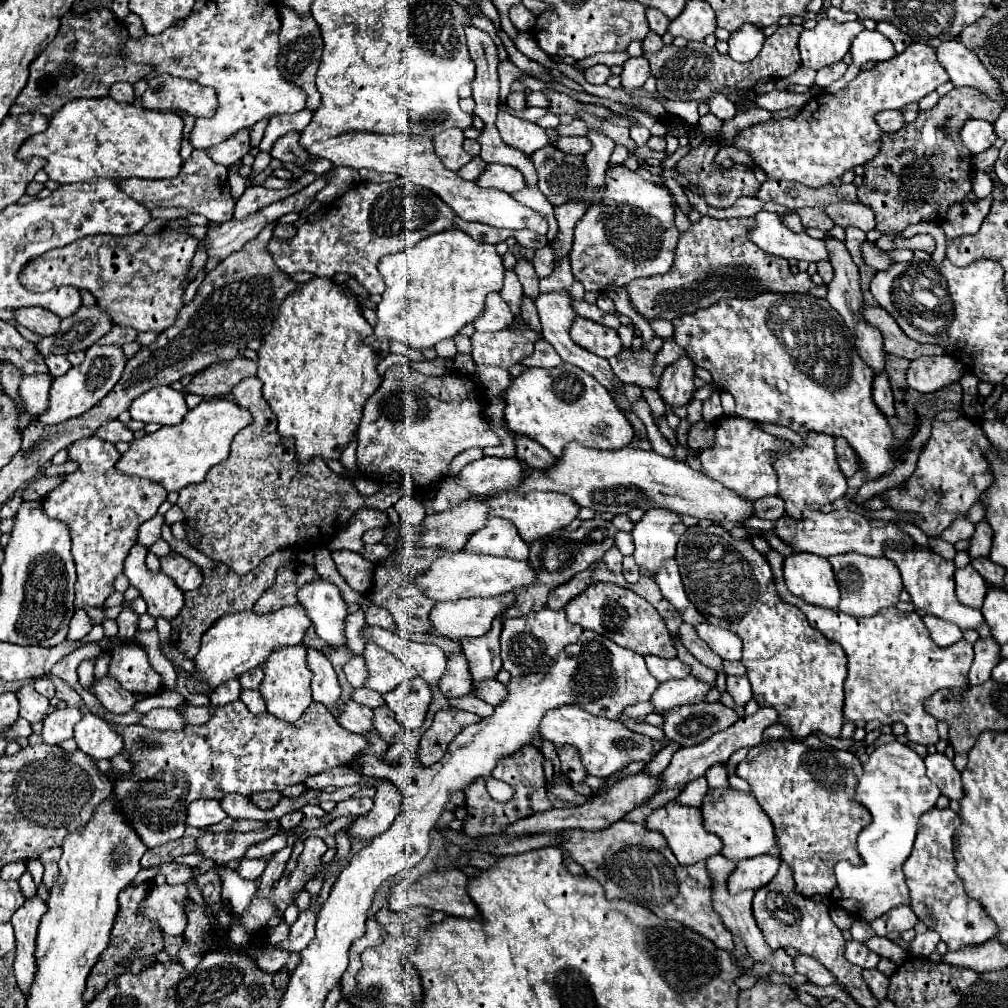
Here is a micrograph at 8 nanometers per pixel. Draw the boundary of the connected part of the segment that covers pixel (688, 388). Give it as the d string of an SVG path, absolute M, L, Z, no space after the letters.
M680 357L664 369L658 393L670 407L686 405L690 401L694 393L694 367L690 357Z

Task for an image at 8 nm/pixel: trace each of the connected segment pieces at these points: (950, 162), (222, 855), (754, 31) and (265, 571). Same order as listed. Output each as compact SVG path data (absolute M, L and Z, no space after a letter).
M956 87L940 97L934 109L920 111L914 123L908 123L896 133L882 135L880 153L864 165L864 183L858 187L858 201L872 207L882 235L898 237L908 225L924 219L940 223L954 203L968 201L966 195L972 191L970 175L974 169L972 155L962 147L960 129L968 119L976 117L996 121L1002 109L1000 103L984 99L984 95L972 87Z
M270 821L266 829L262 831L250 831L250 833L206 833L198 837L198 851L204 853L204 857L214 859L218 865L226 865L230 859L242 859L246 849L254 843L260 843L274 833L278 833L280 823Z
M744 25L740 31L736 31L736 33L730 35L730 39L728 39L728 45L730 45L728 55L734 61L748 63L748 61L756 59L756 55L760 53L764 39L766 37L764 37L764 33L758 27Z
M170 525L162 527L162 537L168 541L170 549L184 555L186 559L190 559L192 563L196 563L202 571L202 585L194 591L184 593L184 607L180 611L180 615L174 619L172 625L172 645L184 653L188 659L192 659L196 655L196 651L200 651L200 639L204 635L204 631L222 615L226 613L236 613L236 611L244 611L244 609L252 609L256 599L266 591L266 587L270 587L276 581L276 573L280 567L284 567L284 563L296 561L296 553L284 549L284 551L276 551L272 555L268 555L268 559L264 559L264 563L260 563L260 567L256 567L256 571L250 571L248 575L236 575L234 571L228 571L228 567L224 567L224 563L216 563L212 559L208 559L204 553L200 553L196 547L188 545L186 541L178 541L170 535Z

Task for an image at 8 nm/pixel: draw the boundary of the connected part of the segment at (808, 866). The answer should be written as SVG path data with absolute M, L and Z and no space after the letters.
M808 735L804 739L802 757L792 759L790 749L780 753L780 749L772 749L770 745L756 745L748 751L748 757L736 767L736 775L750 783L752 795L758 799L764 813L770 817L776 837L778 837L778 849L780 859L786 861L794 871L794 881L798 891L804 897L810 897L814 893L828 895L836 887L834 877L834 865L840 859L846 859L854 865L862 865L862 859L856 851L856 837L858 833L872 821L870 811L854 799L854 787L858 783L858 777L862 775L862 765L850 751L838 751L826 743L822 743L816 735Z

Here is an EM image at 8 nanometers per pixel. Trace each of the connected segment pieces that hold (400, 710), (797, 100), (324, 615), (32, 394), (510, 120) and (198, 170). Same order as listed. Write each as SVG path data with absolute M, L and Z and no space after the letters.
M414 677L412 681L384 693L382 697L386 705L396 713L396 719L402 723L402 727L416 729L424 723L434 693L424 679Z
M772 89L768 93L756 95L754 105L760 109L768 109L768 111L780 111L780 109L788 109L788 107L802 109L810 99L812 99L810 93L790 93L790 91Z
M318 579L298 591L298 601L306 609L318 637L332 647L348 647L346 615L348 605L336 585Z
M28 375L22 377L18 393L24 405L24 411L36 419L48 409L48 393L50 393L50 377L48 375Z
M506 103L498 105L498 121L496 121L496 127L498 127L504 143L508 143L528 155L532 155L536 149L548 145L548 137L542 127L510 115L506 111L506 107L508 107Z
M194 151L190 159L182 165L182 171L164 181L154 179L124 179L120 181L122 191L126 191L132 199L138 203L144 203L148 209L156 207L182 207L190 213L204 215L210 223L222 223L232 219L234 215L234 203L236 199L230 195L230 183L228 183L228 167L216 165L206 151Z

